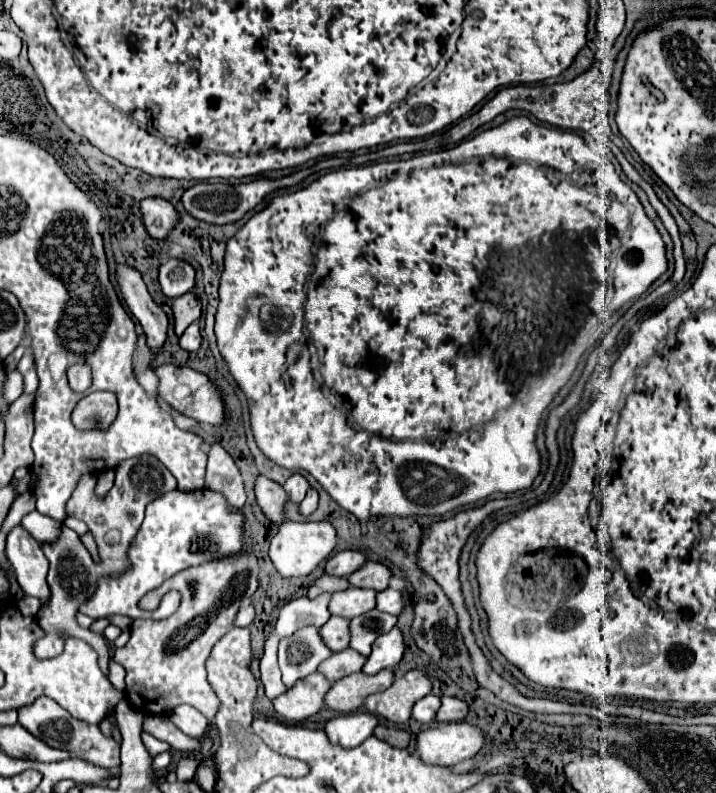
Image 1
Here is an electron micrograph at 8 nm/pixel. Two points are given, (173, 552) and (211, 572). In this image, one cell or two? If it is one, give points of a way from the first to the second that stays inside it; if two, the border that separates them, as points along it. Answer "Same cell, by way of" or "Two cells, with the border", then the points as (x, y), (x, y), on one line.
Two cells, with the border (157, 589), (162, 583), (171, 579), (180, 571), (209, 562), (216, 562), (220, 559), (226, 560), (228, 557), (244, 554), (245, 551)

